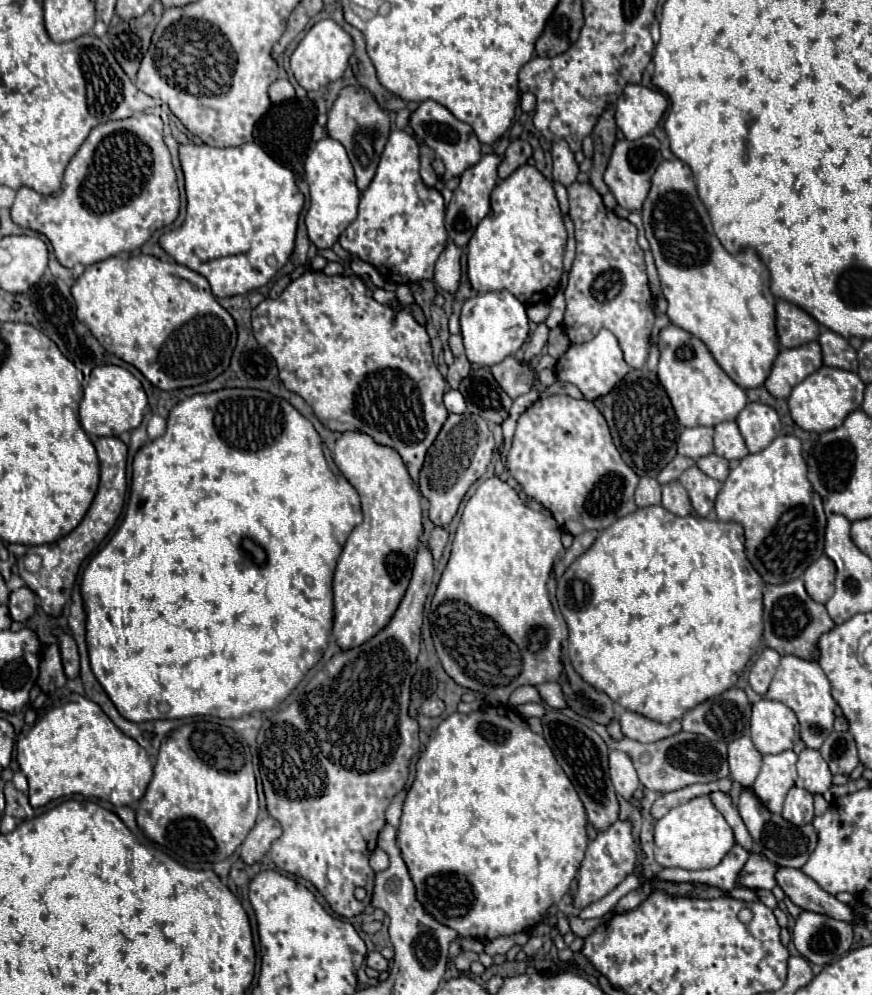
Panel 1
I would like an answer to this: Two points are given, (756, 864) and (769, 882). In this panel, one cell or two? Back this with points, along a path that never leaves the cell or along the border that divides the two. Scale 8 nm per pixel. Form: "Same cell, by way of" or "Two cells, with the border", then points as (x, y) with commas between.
Same cell, by way of (769, 870)

